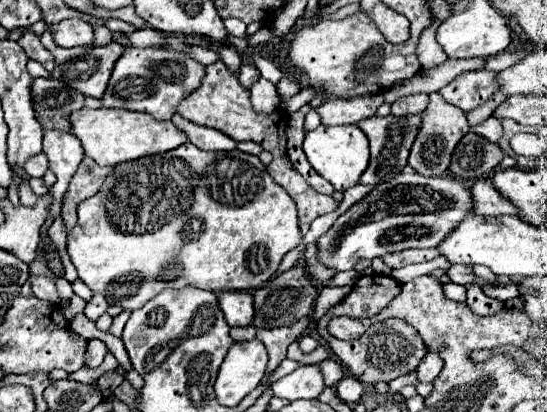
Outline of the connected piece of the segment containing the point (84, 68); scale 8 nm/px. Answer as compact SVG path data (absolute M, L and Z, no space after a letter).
M46 31L42 35L42 45L56 57L56 67L52 71L54 79L58 81L64 81L66 85L82 91L84 95L88 97L102 97L104 91L106 91L106 85L108 85L108 79L112 75L112 69L116 65L116 61L120 59L122 55L122 45L112 41L110 45L104 45L104 47L96 47L96 45L90 45L88 49L60 49L56 47L56 43L52 41L52 35L50 31Z

